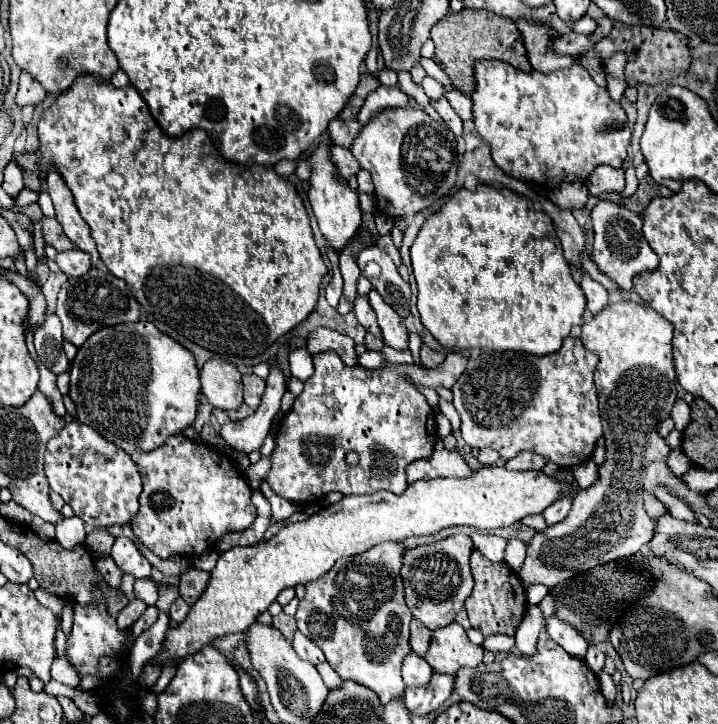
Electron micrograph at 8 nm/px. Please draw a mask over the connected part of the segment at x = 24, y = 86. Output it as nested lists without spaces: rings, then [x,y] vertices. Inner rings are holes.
[[[21,70],[21,76],[19,76],[19,90],[17,90],[17,96],[15,96],[15,102],[17,106],[25,106],[25,104],[39,104],[43,102],[47,96],[45,88],[35,80],[35,78],[29,78],[29,74],[25,70]]]

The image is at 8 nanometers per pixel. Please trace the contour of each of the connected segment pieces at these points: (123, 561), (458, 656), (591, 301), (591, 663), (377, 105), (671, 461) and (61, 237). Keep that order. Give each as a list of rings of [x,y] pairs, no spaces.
[[[117,538],[111,548],[111,558],[115,564],[135,578],[149,578],[151,576],[151,564],[149,560],[137,550],[137,546],[129,538]]]
[[[453,622],[437,628],[431,636],[429,650],[423,656],[427,664],[441,674],[455,674],[459,668],[475,668],[483,660],[483,646],[471,644],[461,624]]]
[[[581,272],[579,286],[583,288],[583,292],[585,292],[585,296],[587,296],[587,310],[589,310],[591,314],[597,314],[599,310],[603,310],[603,308],[607,306],[609,294],[607,294],[607,290],[605,290],[599,282],[591,280],[589,276],[585,276],[585,274]]]
[[[589,646],[587,650],[587,656],[585,656],[585,664],[595,672],[599,674],[603,670],[603,662],[605,662],[605,654],[601,650],[597,650],[595,646]]]
[[[379,86],[367,96],[365,104],[361,106],[359,124],[363,126],[369,120],[369,116],[375,116],[375,112],[383,108],[399,108],[399,106],[407,106],[407,102],[409,102],[409,96],[399,86],[393,86],[393,88]]]
[[[675,448],[667,456],[667,466],[675,476],[681,478],[689,470],[689,460],[685,460],[685,454],[681,452],[681,448]]]
[[[43,218],[41,220],[43,224],[43,238],[47,244],[51,244],[55,250],[73,250],[75,244],[63,234],[63,228],[61,224],[57,224],[55,218]]]

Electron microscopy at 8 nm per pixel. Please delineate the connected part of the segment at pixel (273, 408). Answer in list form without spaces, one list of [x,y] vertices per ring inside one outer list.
[[[277,362],[271,364],[271,372],[269,372],[269,376],[265,380],[265,386],[267,386],[265,394],[263,394],[261,404],[259,404],[259,408],[255,410],[253,416],[221,426],[219,434],[231,448],[249,454],[253,450],[259,450],[265,436],[269,434],[271,420],[279,412],[281,396],[287,390],[285,376],[283,376],[281,368],[277,366]]]

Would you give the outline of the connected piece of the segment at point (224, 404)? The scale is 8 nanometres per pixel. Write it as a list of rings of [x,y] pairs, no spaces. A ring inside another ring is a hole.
[[[207,360],[201,368],[201,390],[219,410],[235,410],[243,402],[241,372],[225,360]]]

